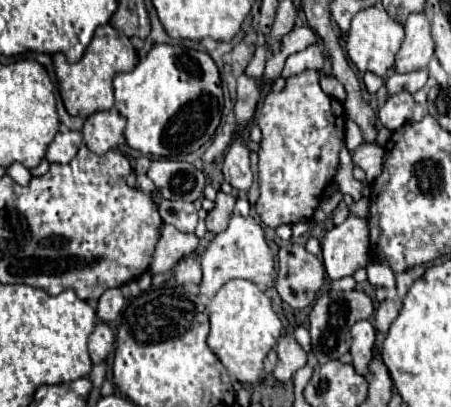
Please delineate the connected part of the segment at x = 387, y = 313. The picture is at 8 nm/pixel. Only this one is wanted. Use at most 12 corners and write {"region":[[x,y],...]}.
{"region":[[382,301],[374,313],[374,327],[386,335],[400,305]]}

